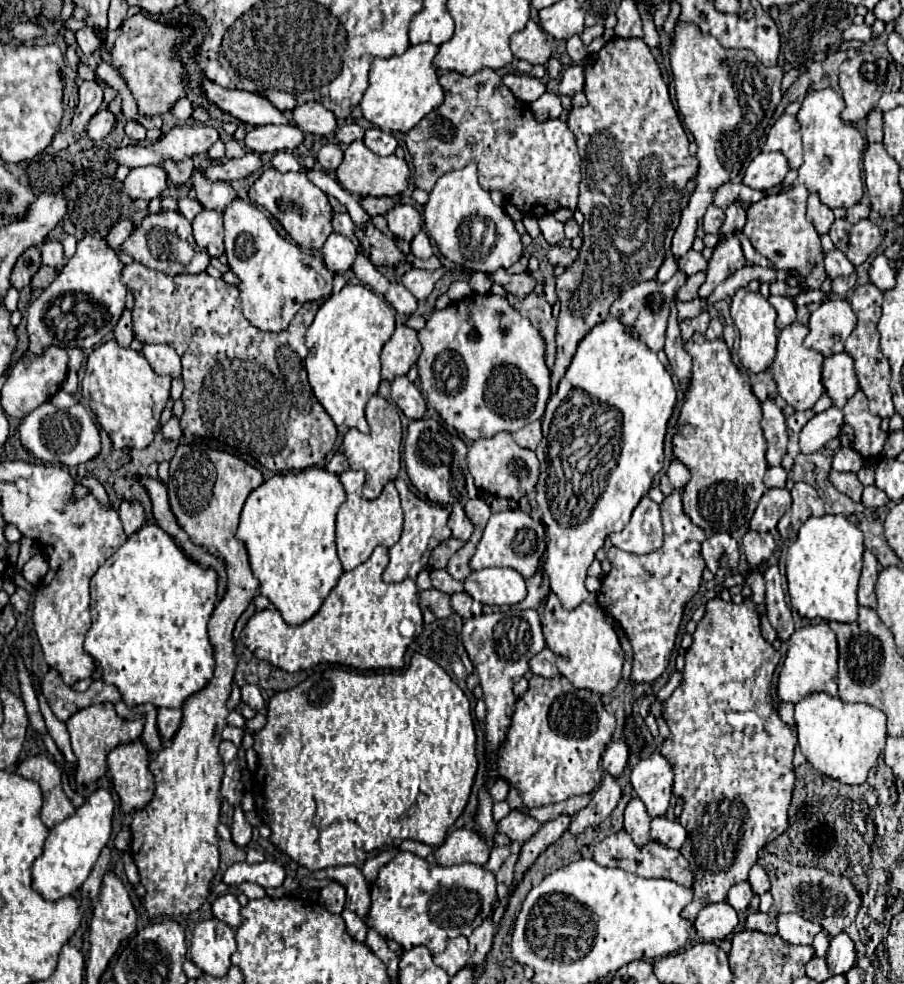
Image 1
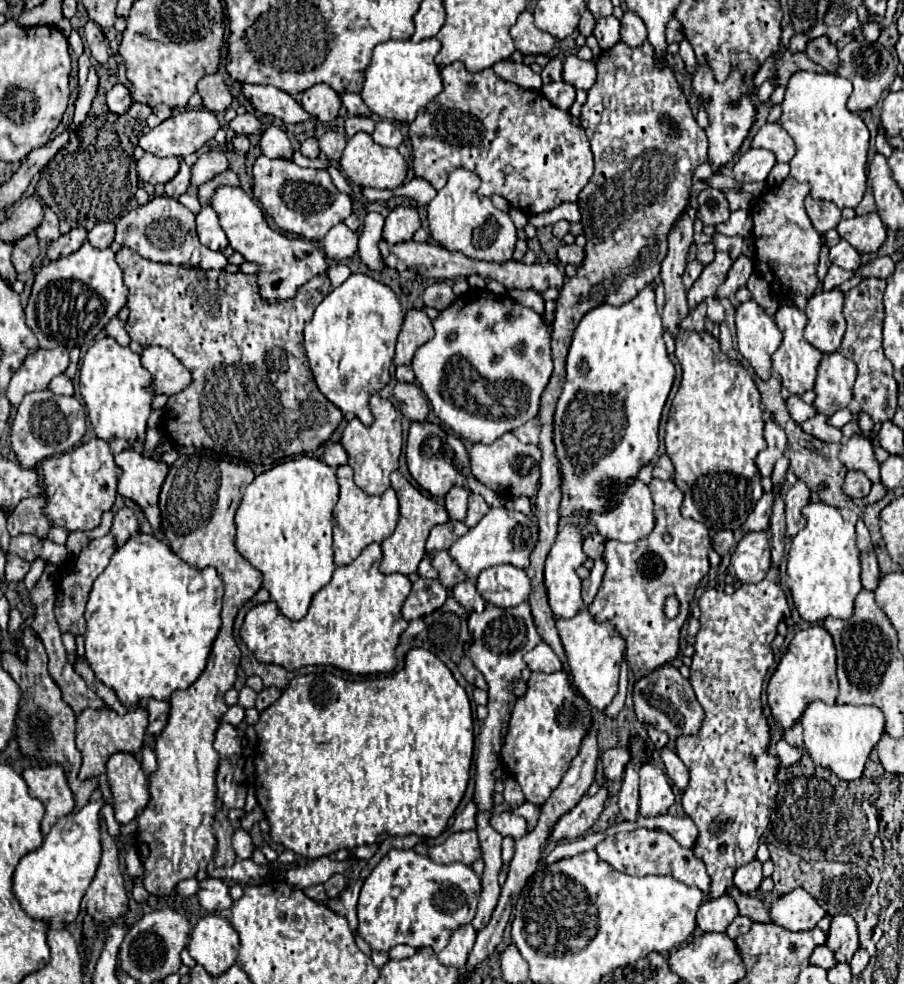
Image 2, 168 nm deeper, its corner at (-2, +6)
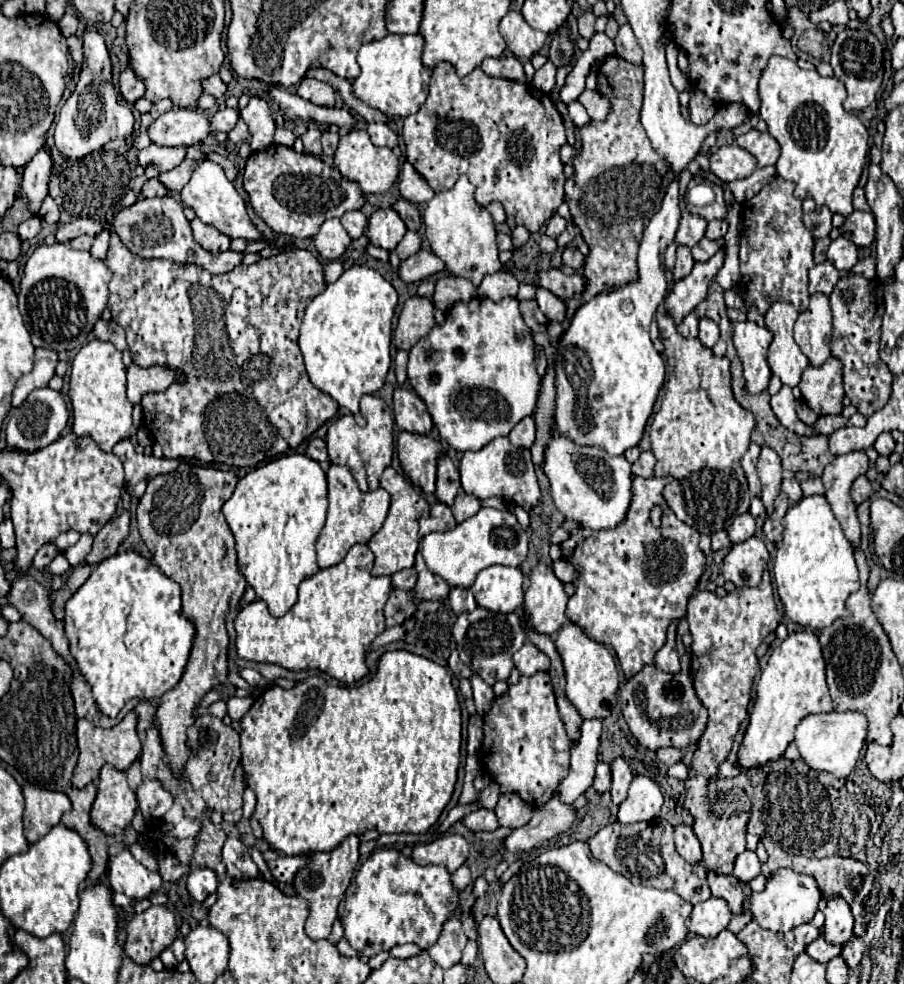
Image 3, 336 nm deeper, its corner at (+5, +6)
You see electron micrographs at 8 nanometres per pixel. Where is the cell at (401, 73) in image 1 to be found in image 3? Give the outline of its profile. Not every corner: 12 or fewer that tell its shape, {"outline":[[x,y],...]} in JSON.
{"outline":[[387,34],[357,54],[353,96],[407,118],[427,98],[421,34]]}

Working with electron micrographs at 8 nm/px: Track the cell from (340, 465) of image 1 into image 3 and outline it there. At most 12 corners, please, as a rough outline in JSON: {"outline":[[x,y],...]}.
{"outline":[[311,438],[307,456],[327,466],[325,440]]}

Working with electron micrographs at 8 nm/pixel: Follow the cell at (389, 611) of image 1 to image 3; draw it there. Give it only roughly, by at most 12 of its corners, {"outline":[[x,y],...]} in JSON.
{"outline":[[373,552],[301,582],[275,618],[235,618],[237,654],[353,684],[385,630],[389,576]]}

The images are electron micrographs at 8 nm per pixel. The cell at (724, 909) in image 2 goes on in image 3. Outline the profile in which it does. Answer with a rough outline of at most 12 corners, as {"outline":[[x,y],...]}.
{"outline":[[711,896],[693,906],[689,932],[715,938],[733,914]]}

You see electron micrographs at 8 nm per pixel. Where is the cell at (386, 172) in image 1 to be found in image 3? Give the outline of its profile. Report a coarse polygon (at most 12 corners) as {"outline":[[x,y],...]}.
{"outline":[[365,130],[341,136],[335,166],[365,194],[385,194],[399,176],[389,148]]}

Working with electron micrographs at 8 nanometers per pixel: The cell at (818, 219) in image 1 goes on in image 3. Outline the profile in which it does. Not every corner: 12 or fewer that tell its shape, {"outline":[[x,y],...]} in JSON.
{"outline":[[803,200],[803,224],[813,238],[831,232],[831,210]]}

